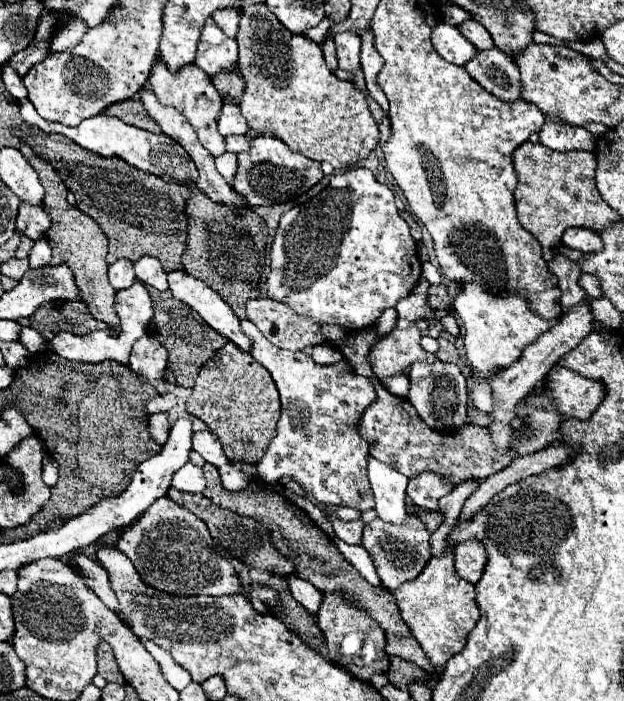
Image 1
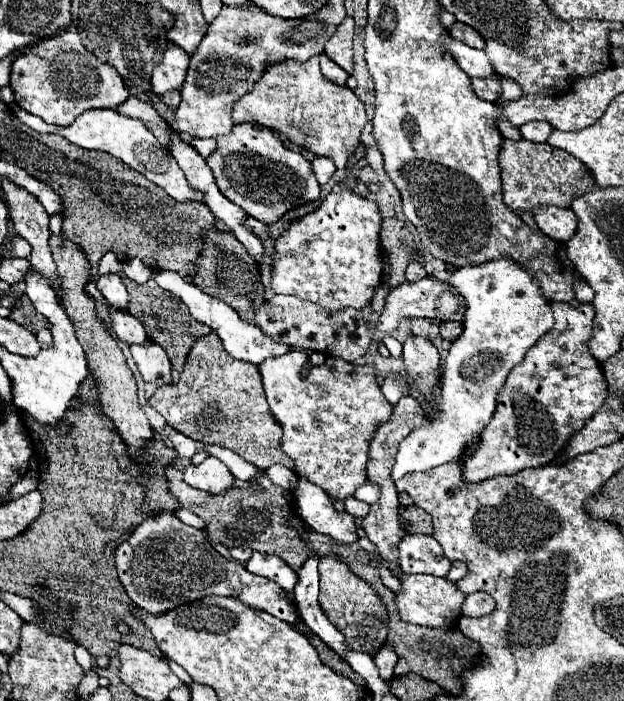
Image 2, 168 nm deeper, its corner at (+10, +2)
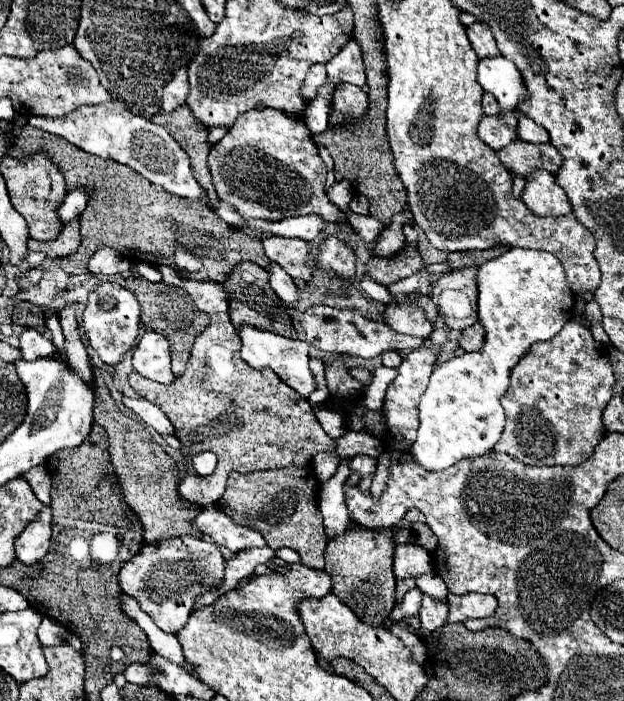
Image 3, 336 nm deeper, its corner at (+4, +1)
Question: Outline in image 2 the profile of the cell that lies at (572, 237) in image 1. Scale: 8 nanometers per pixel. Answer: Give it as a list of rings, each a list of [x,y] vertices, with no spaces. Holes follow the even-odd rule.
[[[539,208],[533,214],[543,234],[557,242],[567,242],[577,232],[577,216],[567,208]]]

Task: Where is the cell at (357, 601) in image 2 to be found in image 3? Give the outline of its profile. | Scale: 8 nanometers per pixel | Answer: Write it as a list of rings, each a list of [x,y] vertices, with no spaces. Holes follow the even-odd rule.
[[[351,525],[343,535],[333,537],[325,549],[325,571],[333,579],[333,593],[347,603],[367,625],[385,625],[395,605],[393,575],[395,533],[391,529],[365,529]]]

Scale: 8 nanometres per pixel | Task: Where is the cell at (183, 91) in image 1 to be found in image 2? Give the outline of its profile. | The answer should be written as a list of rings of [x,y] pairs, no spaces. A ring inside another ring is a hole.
[[[179,90],[165,92],[165,94],[161,94],[161,96],[159,96],[159,100],[161,100],[161,102],[163,102],[167,108],[175,110],[175,108],[181,104],[181,92],[179,92]]]

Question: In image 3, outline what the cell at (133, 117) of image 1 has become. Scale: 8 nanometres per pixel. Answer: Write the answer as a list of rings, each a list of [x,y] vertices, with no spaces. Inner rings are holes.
[[[187,105],[175,109],[175,113],[159,113],[151,121],[161,125],[161,127],[165,127],[167,133],[189,155],[193,175],[195,175],[197,183],[205,189],[207,197],[211,199],[209,207],[215,209],[217,195],[215,195],[215,189],[213,189],[213,183],[211,183],[211,173],[209,173],[209,165],[207,165],[207,155],[209,155],[209,151],[213,147],[213,145],[207,145],[209,143],[207,141],[209,129],[193,115],[193,111]]]

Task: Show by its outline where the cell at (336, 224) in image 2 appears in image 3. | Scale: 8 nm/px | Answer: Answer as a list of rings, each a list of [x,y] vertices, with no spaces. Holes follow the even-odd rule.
[[[335,237],[325,239],[325,243],[319,247],[317,265],[323,269],[331,269],[345,281],[349,281],[355,275],[355,255],[351,251],[351,245],[343,245]]]

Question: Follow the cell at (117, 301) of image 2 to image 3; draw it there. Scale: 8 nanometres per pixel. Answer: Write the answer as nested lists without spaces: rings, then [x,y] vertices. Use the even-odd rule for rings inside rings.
[[[101,283],[87,297],[87,307],[83,311],[83,331],[91,345],[91,349],[101,357],[103,363],[115,367],[123,361],[125,353],[135,347],[139,335],[141,319],[139,319],[139,303],[131,291],[123,289],[117,283]]]

